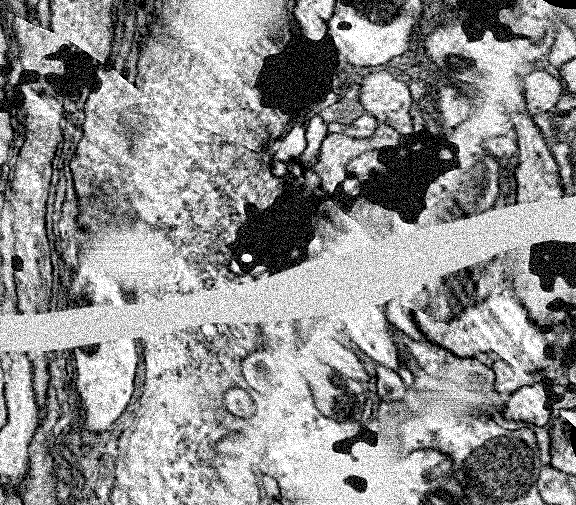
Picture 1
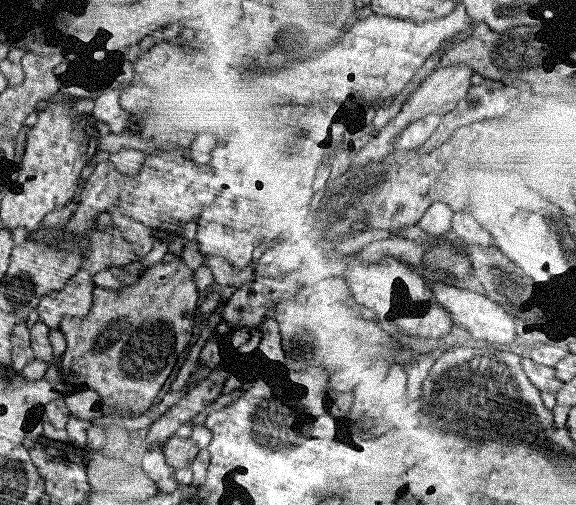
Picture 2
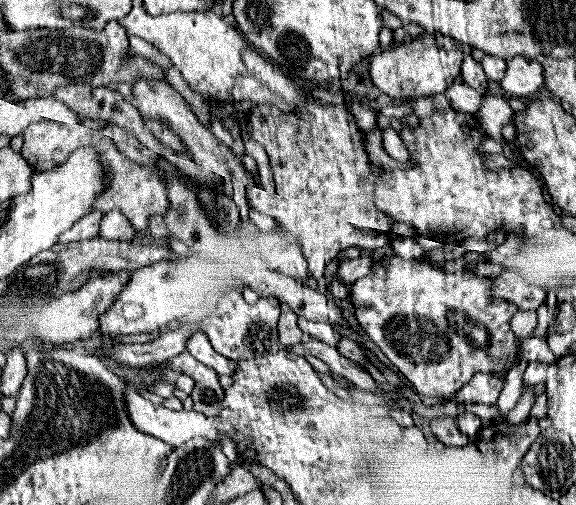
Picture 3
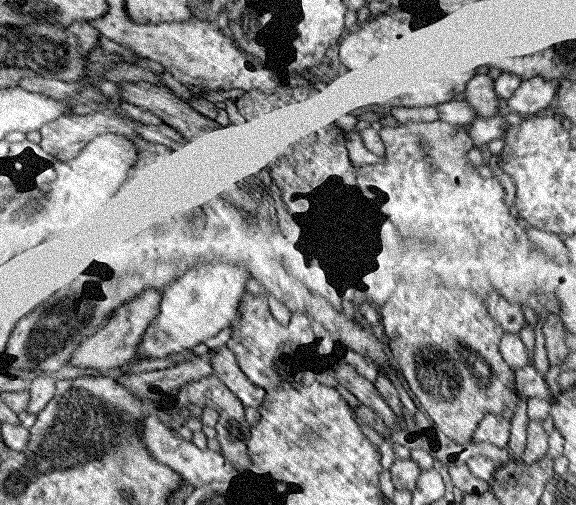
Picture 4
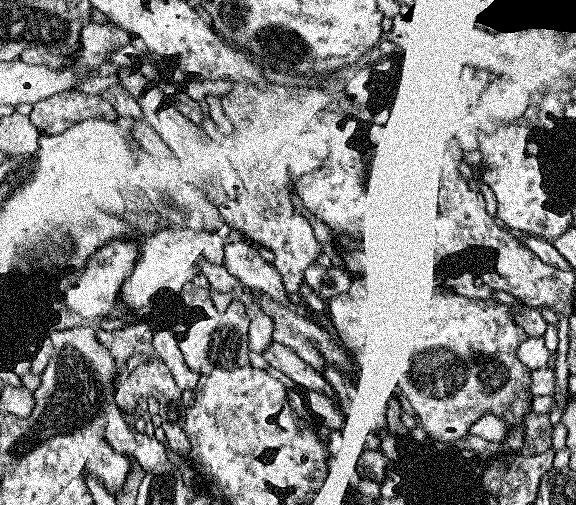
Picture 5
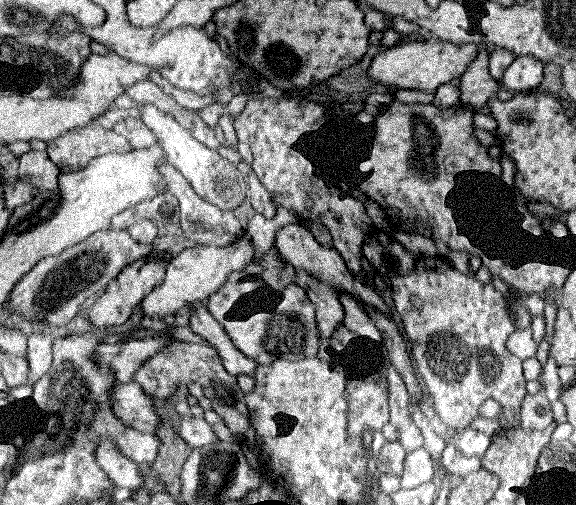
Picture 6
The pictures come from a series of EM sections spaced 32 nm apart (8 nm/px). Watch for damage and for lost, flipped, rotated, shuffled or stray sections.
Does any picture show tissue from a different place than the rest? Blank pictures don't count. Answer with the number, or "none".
1

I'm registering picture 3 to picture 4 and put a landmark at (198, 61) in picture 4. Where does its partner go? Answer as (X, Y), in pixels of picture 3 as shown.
(204, 54)

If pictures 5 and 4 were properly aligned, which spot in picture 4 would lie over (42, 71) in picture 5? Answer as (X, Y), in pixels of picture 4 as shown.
(41, 96)

